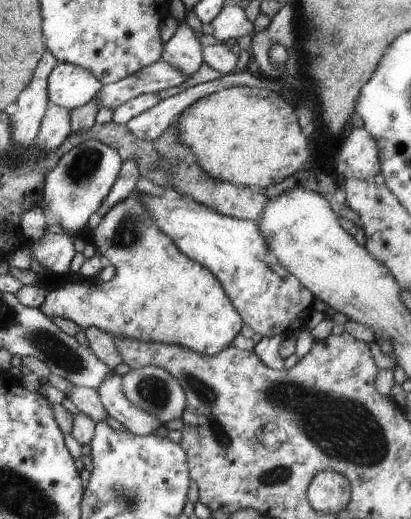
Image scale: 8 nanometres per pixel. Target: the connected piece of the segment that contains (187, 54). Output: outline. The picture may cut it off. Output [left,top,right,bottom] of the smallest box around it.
[160,20,202,78]

